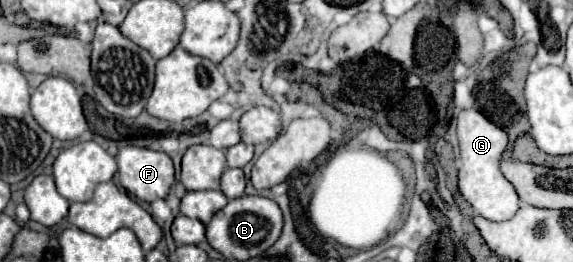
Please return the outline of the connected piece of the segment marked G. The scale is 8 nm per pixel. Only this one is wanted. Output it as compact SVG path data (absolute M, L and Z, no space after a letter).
M466 109L458 115L456 135L460 143L460 169L458 169L460 195L472 205L474 213L482 215L488 221L512 219L520 207L520 199L514 187L510 187L510 181L500 171L500 157L508 145L508 135L500 127L490 123L476 109Z

